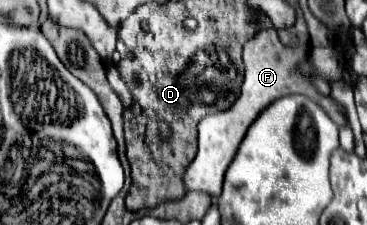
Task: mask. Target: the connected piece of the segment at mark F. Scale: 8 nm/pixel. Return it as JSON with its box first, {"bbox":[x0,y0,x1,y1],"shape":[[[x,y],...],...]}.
{"bbox":[184,29,348,195],"shape":[[[260,29],[244,45],[246,71],[244,71],[244,83],[242,83],[240,97],[236,99],[236,103],[230,109],[214,113],[214,115],[206,115],[200,121],[200,125],[198,125],[198,135],[200,135],[198,137],[198,155],[184,175],[184,185],[188,187],[188,191],[204,191],[208,195],[220,195],[224,173],[226,173],[228,165],[232,163],[232,159],[238,151],[238,145],[244,139],[248,127],[254,123],[254,119],[260,115],[260,111],[264,107],[268,107],[272,101],[280,99],[282,95],[302,93],[302,95],[310,97],[314,103],[318,103],[338,127],[348,125],[346,109],[336,99],[320,95],[314,89],[314,85],[310,87],[310,81],[300,73],[300,65],[304,63],[308,49],[310,49],[310,43],[298,45],[298,47],[282,45],[274,29]]]}

